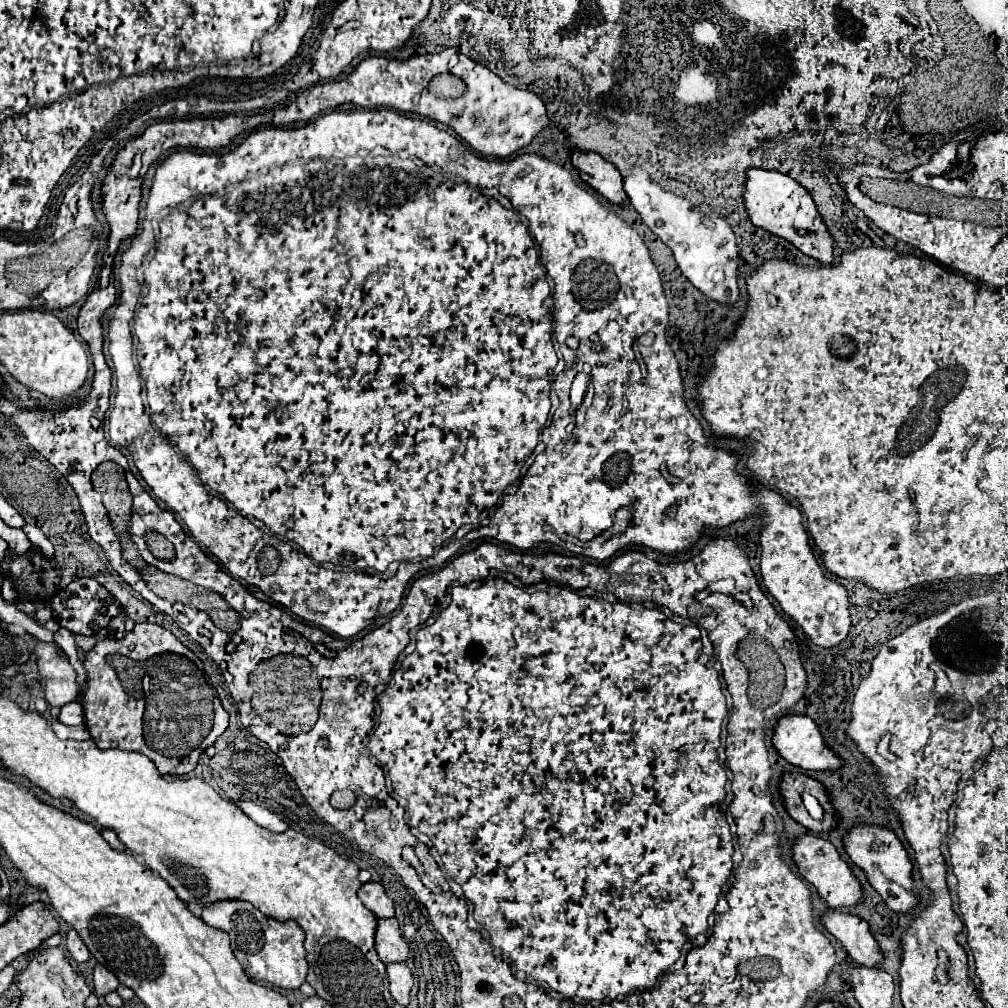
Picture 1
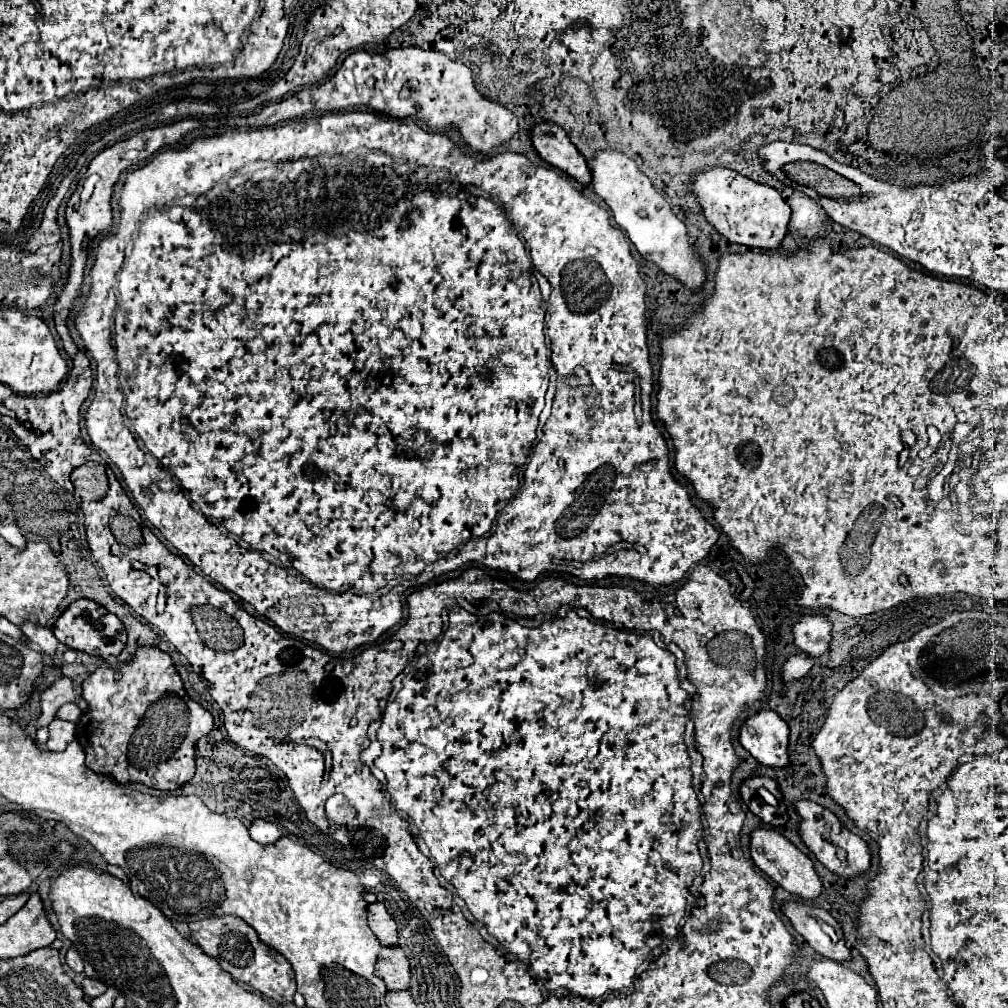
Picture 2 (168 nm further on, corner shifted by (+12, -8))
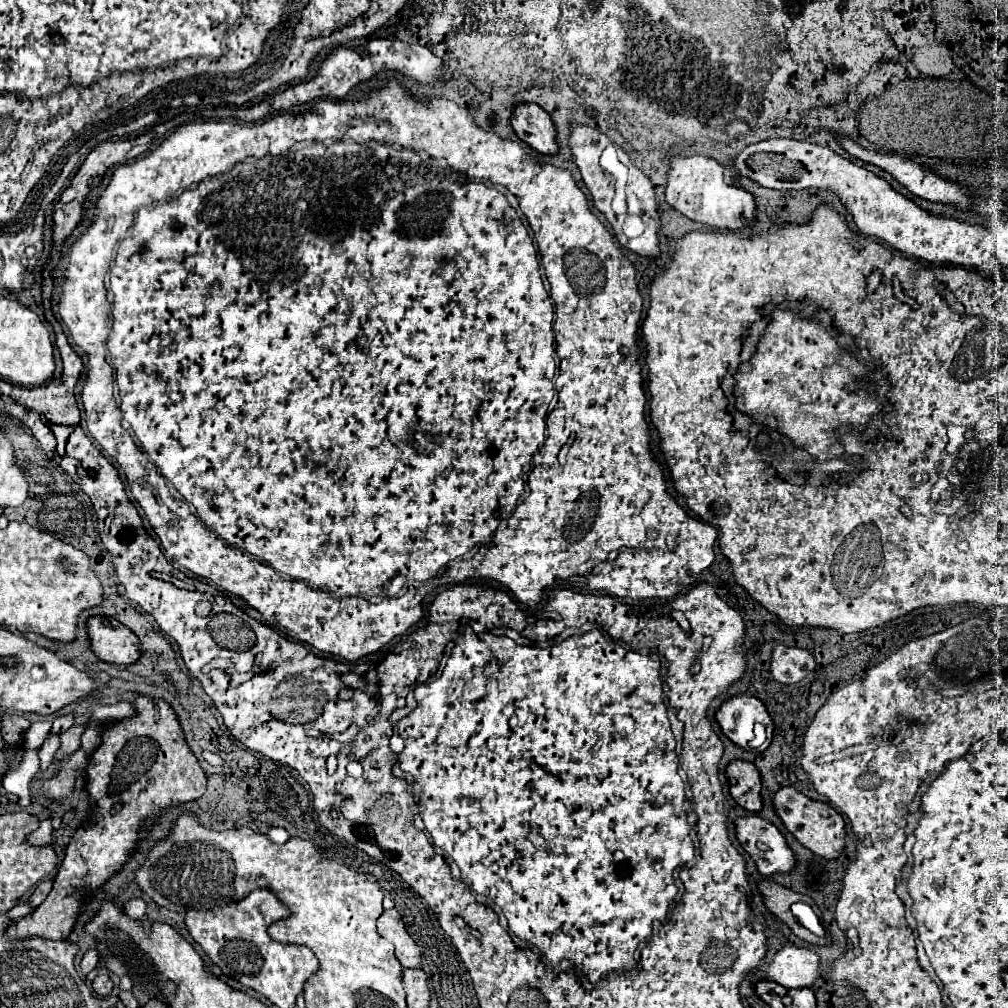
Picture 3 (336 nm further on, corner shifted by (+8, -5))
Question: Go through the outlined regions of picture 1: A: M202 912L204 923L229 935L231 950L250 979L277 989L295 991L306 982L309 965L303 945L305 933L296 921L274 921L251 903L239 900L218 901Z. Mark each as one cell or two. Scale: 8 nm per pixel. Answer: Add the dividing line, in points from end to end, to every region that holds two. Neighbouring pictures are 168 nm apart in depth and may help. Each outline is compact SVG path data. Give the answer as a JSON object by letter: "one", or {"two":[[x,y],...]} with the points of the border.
{"A":"one"}

